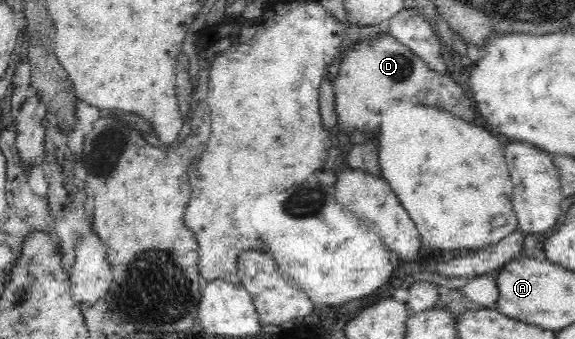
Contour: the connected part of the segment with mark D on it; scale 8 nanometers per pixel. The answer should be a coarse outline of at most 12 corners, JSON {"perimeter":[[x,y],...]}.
{"perimeter":[[390,33],[352,45],[332,83],[348,135],[392,105],[481,122],[463,83]]}

